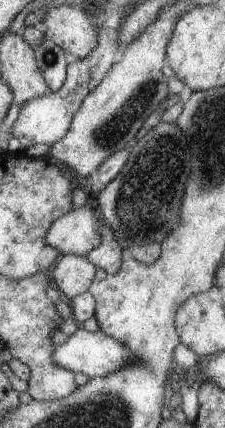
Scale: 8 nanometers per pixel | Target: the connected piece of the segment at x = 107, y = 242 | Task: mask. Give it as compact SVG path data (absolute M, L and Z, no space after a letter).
M102 223L100 232L101 244L85 255L86 260L97 268L102 268L106 273L114 275L118 272L125 255L117 242L117 235L112 233L107 225Z

